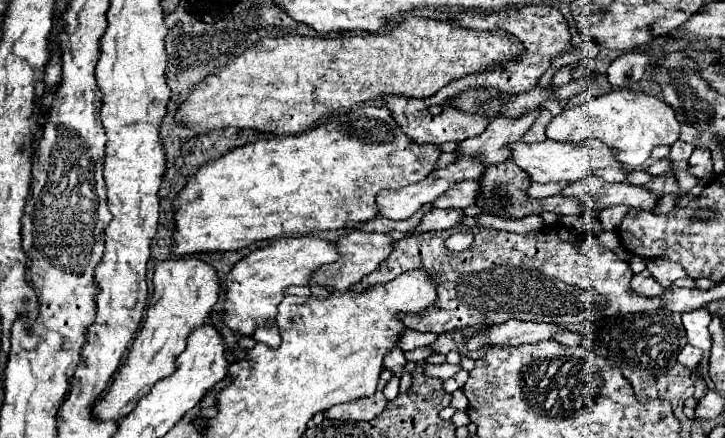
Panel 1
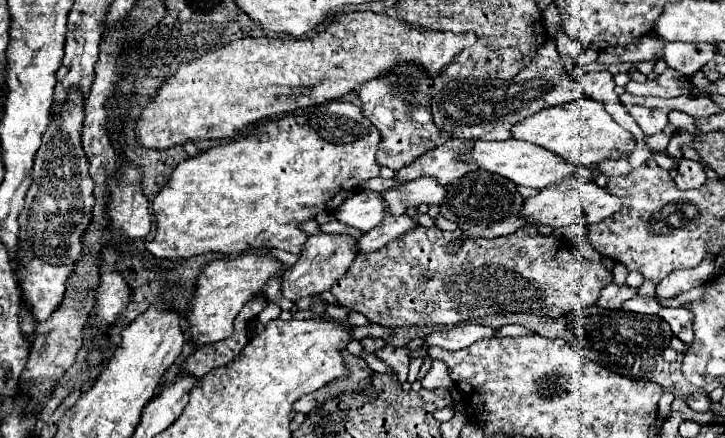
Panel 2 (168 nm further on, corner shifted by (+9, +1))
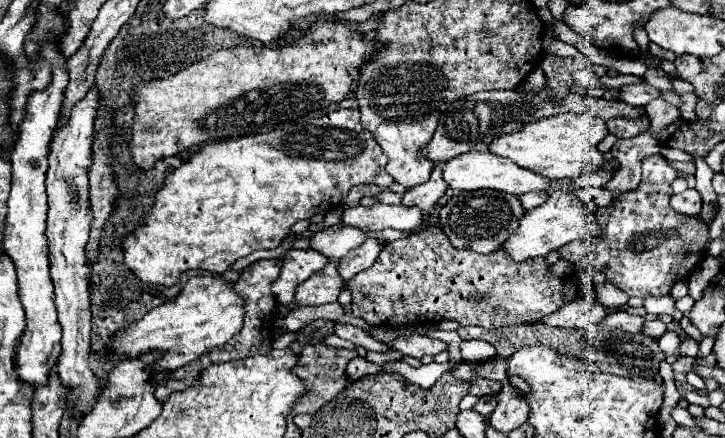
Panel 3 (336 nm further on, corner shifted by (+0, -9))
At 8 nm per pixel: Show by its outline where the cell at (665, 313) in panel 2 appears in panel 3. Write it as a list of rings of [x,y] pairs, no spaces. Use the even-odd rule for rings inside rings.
[[[652,320],[644,326],[644,334],[654,336],[654,338],[660,338],[664,332],[666,332],[666,324],[662,320]]]

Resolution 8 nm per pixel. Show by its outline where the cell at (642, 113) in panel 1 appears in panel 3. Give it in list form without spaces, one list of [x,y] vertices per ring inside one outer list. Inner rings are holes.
[[[558,114],[542,118],[528,124],[526,130],[504,134],[492,142],[490,152],[510,158],[524,168],[536,170],[552,180],[574,180],[584,174],[586,168],[600,170],[604,164],[604,152],[598,150],[598,144],[608,136],[608,126],[602,118],[590,114]]]

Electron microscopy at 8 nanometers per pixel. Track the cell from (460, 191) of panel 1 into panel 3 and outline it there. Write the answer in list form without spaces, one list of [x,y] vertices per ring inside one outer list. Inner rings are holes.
[[[374,204],[374,206],[356,206],[348,208],[342,214],[342,222],[350,226],[360,226],[362,230],[410,230],[418,228],[424,220],[418,206],[402,204]]]

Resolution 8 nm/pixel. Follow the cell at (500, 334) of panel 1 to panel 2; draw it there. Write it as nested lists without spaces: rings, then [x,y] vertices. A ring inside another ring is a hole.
[[[465,324],[465,326],[453,326],[453,328],[443,328],[443,330],[435,330],[431,332],[425,342],[423,348],[429,350],[431,346],[441,346],[445,350],[461,350],[471,346],[473,342],[481,340],[481,338],[491,338],[495,334],[493,328],[487,326],[477,326],[477,324]]]

